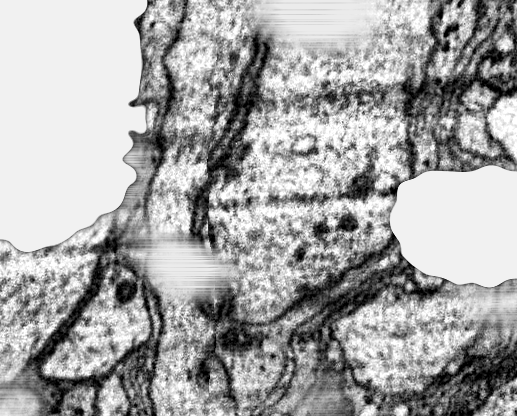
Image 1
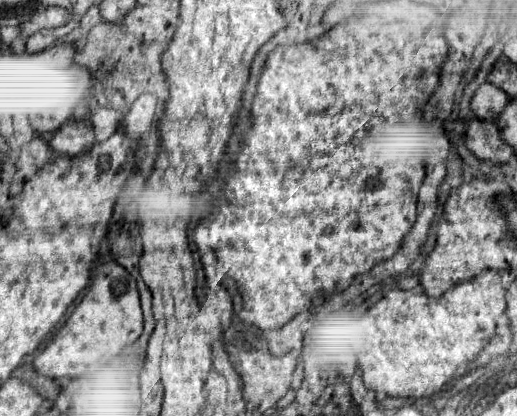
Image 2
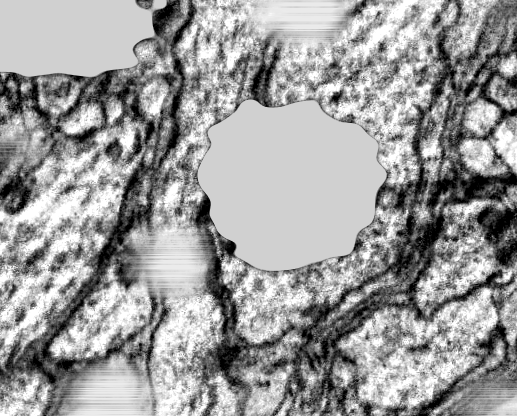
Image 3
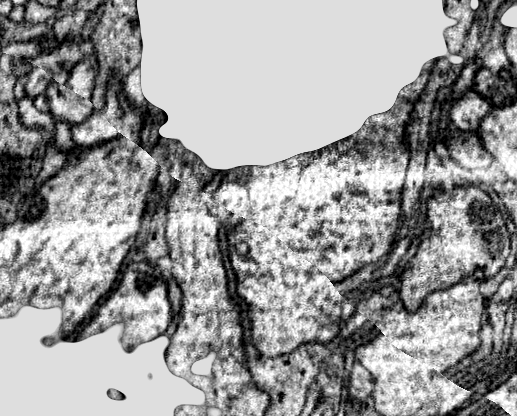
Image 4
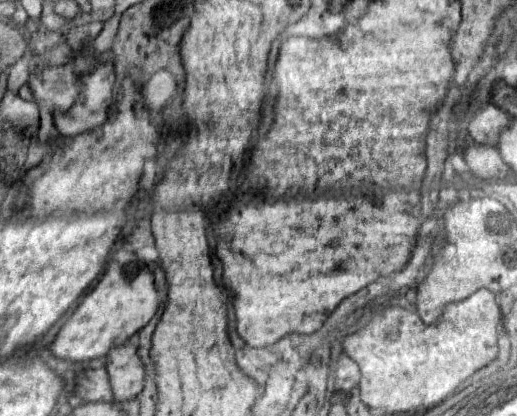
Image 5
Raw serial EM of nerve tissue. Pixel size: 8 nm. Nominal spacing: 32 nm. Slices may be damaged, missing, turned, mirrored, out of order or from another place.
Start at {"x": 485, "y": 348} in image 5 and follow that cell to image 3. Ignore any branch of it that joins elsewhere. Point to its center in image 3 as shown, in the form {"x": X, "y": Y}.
{"x": 402, "y": 362}

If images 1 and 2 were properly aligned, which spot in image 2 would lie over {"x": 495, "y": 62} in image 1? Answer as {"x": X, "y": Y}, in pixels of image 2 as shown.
{"x": 502, "y": 65}

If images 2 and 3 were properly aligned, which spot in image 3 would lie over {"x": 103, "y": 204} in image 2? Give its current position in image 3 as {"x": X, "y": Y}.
{"x": 112, "y": 191}

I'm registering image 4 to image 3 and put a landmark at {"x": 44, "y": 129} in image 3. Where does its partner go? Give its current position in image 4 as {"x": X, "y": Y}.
{"x": 59, "y": 139}

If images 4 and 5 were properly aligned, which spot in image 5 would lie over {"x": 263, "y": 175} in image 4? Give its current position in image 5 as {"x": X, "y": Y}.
{"x": 278, "y": 185}

